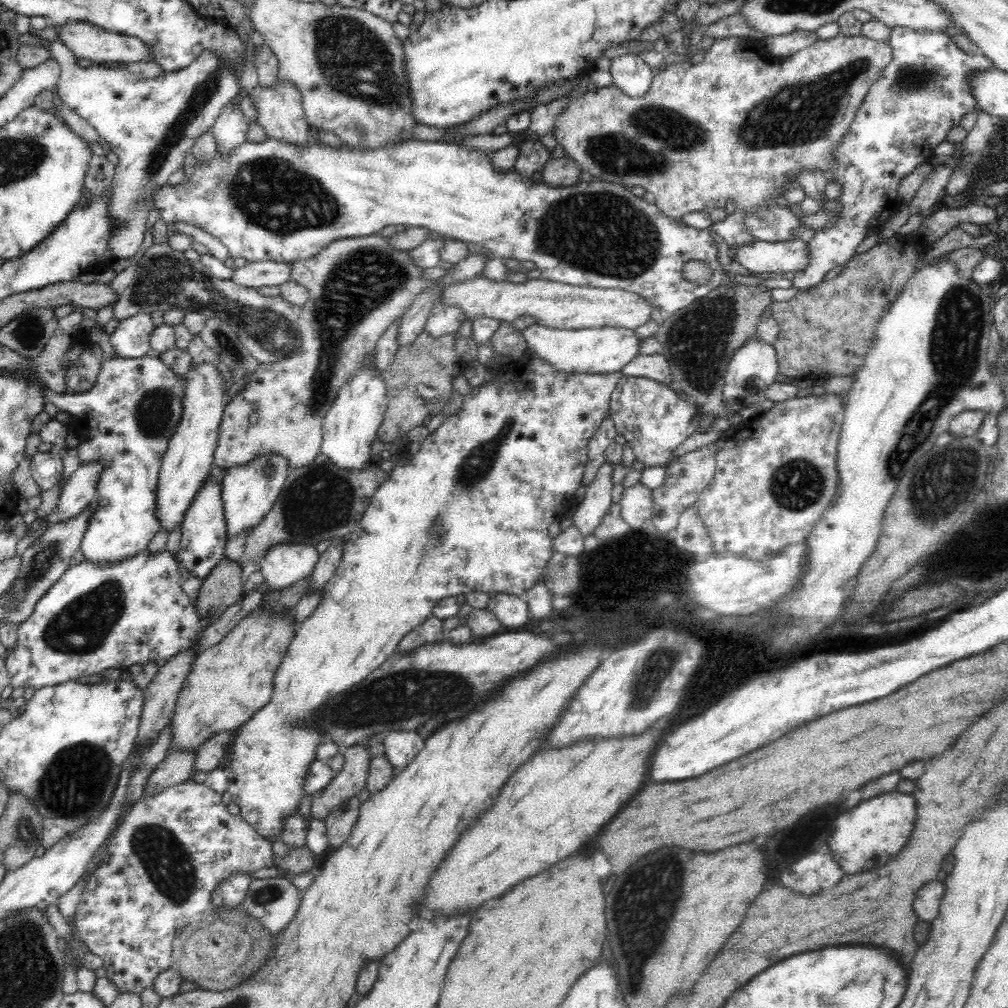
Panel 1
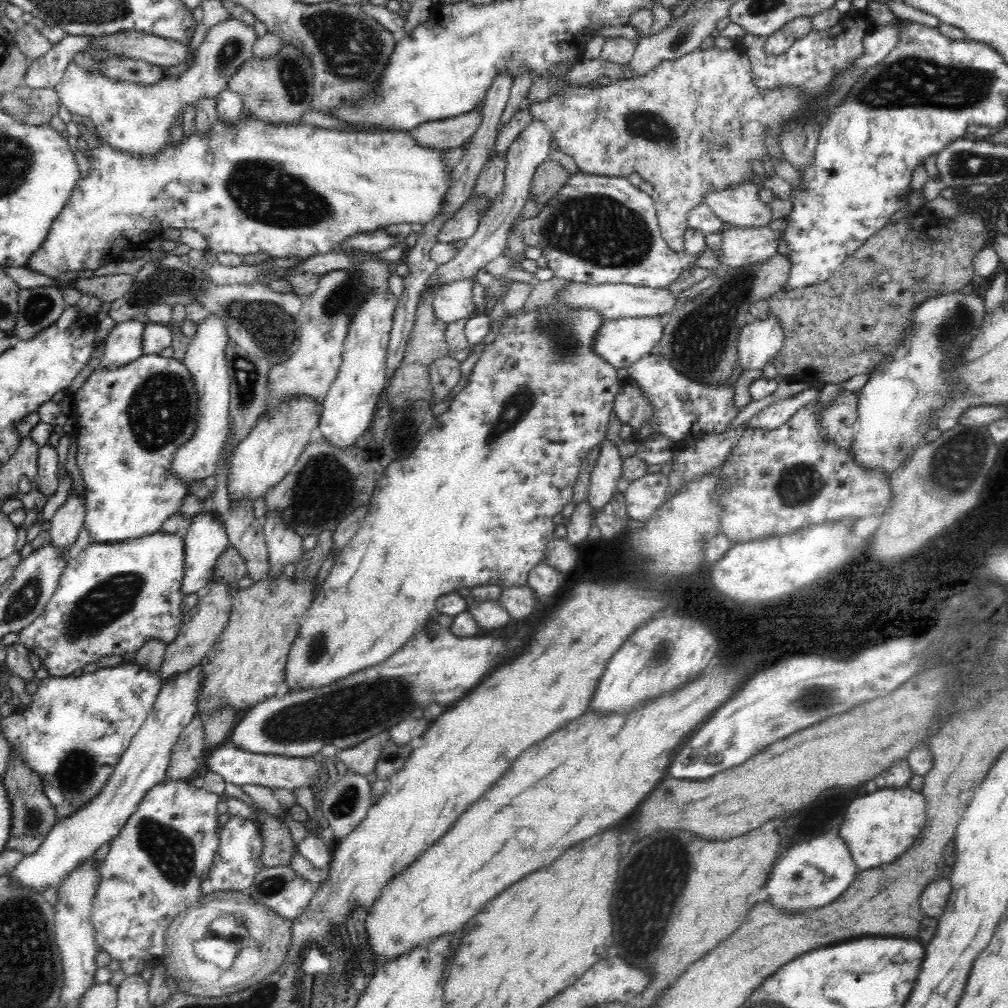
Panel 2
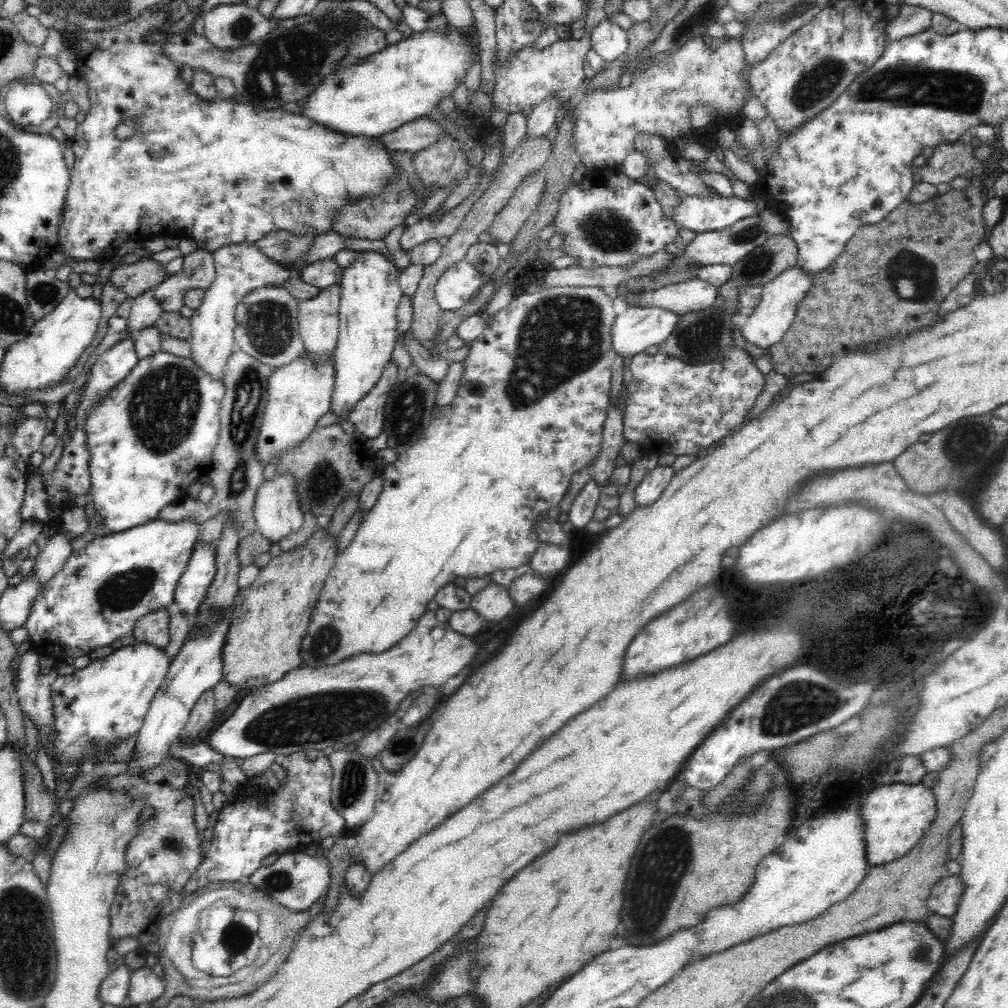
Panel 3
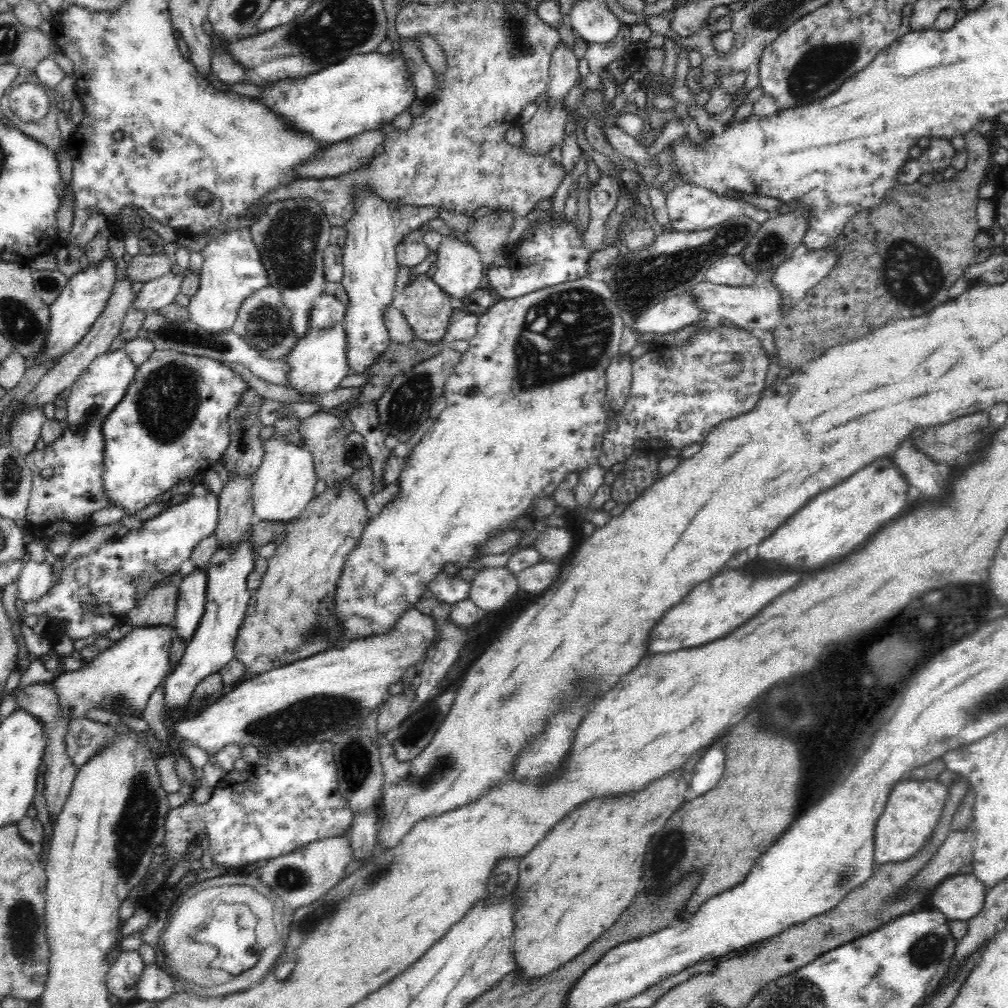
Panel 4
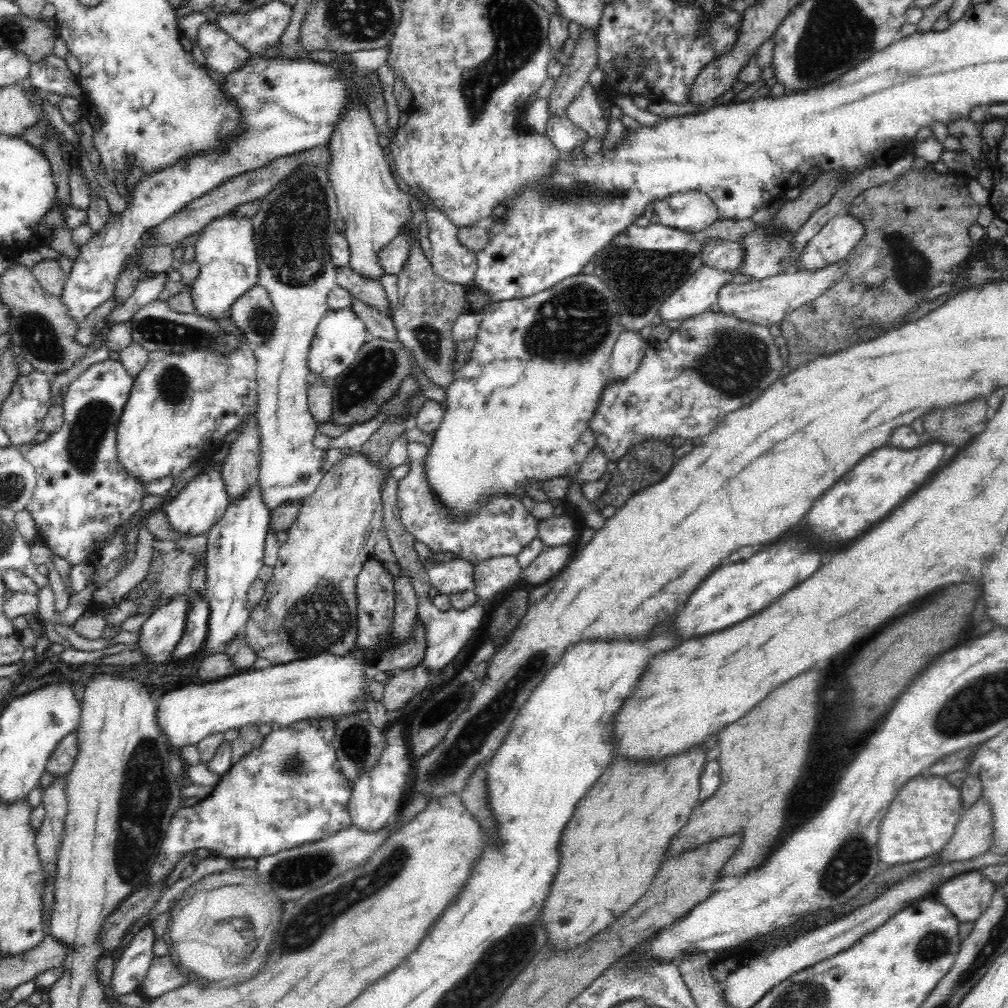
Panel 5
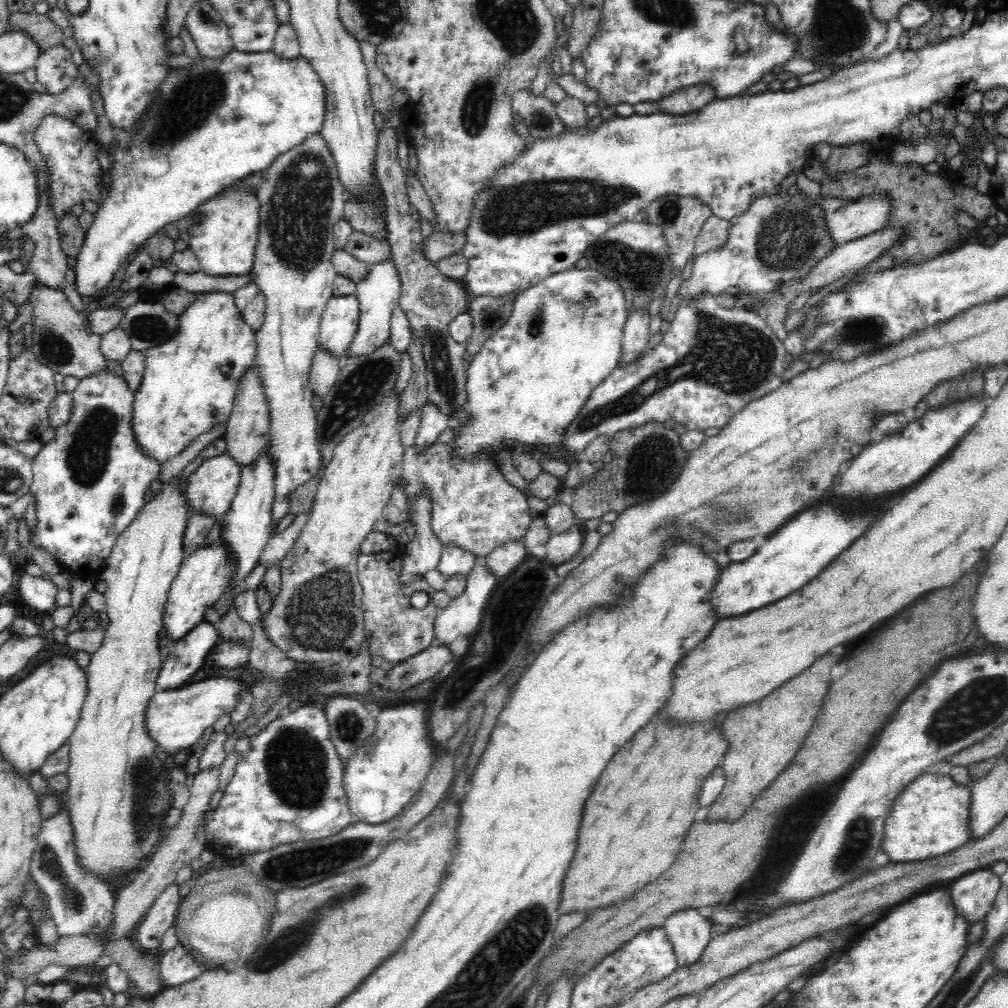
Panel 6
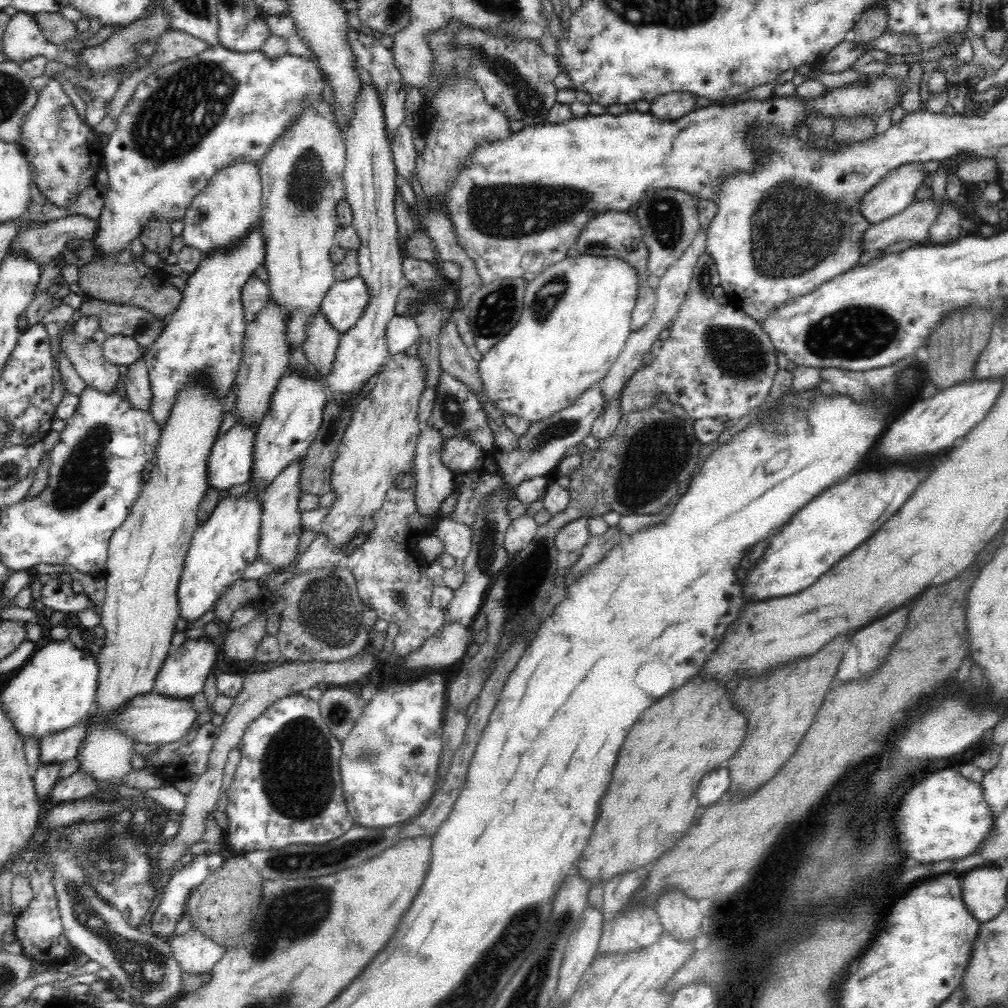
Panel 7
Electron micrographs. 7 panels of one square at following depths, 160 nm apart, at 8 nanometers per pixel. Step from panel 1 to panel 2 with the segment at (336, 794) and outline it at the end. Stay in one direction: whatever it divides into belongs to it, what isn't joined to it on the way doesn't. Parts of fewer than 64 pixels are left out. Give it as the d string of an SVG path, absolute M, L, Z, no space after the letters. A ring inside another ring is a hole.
M384 731L359 742L352 748L338 750L336 758L340 768L350 771L350 773L368 776L371 772L375 772L378 758L388 741L388 733Z

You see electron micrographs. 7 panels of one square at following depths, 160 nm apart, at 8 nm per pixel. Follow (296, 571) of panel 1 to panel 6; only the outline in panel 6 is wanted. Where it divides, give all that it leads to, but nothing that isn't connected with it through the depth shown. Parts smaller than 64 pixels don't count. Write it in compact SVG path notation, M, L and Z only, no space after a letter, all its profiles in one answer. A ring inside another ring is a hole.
M316 134L312 138L308 138L304 144L288 150L286 154L282 154L276 161L265 169L265 177L263 178L262 184L257 190L258 205L260 206L259 211L259 230L258 230L258 242L255 248L255 259L253 269L251 272L252 281L254 281L258 288L262 291L265 296L265 321L260 330L255 332L255 343L256 353L254 365L256 365L256 375L260 377L260 390L264 391L264 397L266 397L266 403L268 403L268 442L266 444L263 454L268 455L272 459L272 472L274 477L274 502L272 505L272 516L273 524L276 524L282 516L288 512L288 500L289 496L299 488L299 486L305 485L310 479L314 477L320 477L319 474L324 472L323 458L317 443L317 411L312 406L312 389L309 381L309 374L315 352L318 347L318 336L319 336L319 324L323 312L325 311L327 302L333 296L333 282L337 277L335 266L333 265L332 255L335 253L336 247L334 242L333 230L334 226L342 220L343 213L345 210L345 198L342 185L340 185L340 179L338 179L338 173L336 173L336 165L334 160L331 158L330 152L328 151L326 142L323 140L321 134Z

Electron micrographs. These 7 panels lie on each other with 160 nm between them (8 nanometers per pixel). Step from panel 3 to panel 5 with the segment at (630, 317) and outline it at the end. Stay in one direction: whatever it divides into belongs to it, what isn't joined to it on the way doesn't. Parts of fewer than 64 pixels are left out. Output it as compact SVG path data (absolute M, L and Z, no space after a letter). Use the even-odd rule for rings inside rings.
M702 265L680 288L660 305L657 315L662 324L698 316L716 302L720 286L731 282L736 273L722 272Z

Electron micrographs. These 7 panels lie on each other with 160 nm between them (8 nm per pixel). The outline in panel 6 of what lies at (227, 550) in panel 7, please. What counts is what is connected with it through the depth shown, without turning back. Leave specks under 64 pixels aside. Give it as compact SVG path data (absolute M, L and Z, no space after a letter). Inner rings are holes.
M207 541L194 554L184 558L178 575L167 593L167 600L161 614L161 630L164 629L170 641L178 642L185 638L205 617L208 606L223 596L231 582L233 566L229 554L222 547L222 541L210 545Z

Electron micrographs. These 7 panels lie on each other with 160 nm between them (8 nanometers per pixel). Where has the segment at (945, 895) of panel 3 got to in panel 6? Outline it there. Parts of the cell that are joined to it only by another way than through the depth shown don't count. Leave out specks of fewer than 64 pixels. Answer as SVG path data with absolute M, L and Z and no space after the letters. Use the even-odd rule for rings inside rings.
M982 868L952 881L948 896L957 914L969 923L977 923L984 920L999 888L999 877L988 868Z

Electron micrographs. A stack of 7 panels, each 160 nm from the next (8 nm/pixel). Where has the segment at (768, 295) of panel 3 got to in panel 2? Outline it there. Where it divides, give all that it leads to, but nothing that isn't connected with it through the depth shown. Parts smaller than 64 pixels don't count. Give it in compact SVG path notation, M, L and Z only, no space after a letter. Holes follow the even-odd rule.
M772 314L765 321L753 320L749 322L740 331L738 339L736 365L741 369L740 376L747 370L761 370L763 372L766 366L772 365L774 358L781 351L782 345L782 329Z

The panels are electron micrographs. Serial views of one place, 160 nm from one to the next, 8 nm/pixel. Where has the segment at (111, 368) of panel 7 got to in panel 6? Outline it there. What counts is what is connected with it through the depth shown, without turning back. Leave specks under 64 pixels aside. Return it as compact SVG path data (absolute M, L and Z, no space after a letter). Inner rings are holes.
M35 283L28 294L30 321L26 326L30 351L45 367L64 377L86 378L106 368L106 359L101 354L101 335L92 332L80 311L76 311L68 301L66 293L60 289L40 286Z

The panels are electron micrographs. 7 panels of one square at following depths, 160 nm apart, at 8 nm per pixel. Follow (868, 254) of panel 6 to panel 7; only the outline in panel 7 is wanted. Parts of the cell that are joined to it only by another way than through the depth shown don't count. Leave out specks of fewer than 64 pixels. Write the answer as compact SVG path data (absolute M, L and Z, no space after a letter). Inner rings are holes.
M940 201L912 202L907 208L884 220L884 222L869 225L860 240L860 254L881 251L896 242L910 240L916 245L928 238L930 227L940 213Z

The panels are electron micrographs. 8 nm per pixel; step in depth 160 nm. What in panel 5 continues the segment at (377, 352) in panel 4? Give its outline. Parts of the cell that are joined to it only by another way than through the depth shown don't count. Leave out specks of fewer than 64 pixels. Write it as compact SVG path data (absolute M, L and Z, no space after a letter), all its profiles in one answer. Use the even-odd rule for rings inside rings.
M352 102L334 131L332 142L327 145L332 153L327 173L336 195L339 219L345 223L342 233L350 249L348 267L362 279L374 281L380 281L385 275L379 261L380 251L404 232L406 226L411 224L413 215L411 197L400 190L392 178L378 137L369 110Z

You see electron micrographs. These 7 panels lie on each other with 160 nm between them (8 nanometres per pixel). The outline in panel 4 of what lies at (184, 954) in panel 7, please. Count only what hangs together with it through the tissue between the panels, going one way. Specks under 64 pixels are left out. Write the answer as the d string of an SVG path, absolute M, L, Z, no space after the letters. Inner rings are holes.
M160 961L146 965L140 980L136 982L136 997L140 1000L163 1001L173 992L174 978L168 974Z

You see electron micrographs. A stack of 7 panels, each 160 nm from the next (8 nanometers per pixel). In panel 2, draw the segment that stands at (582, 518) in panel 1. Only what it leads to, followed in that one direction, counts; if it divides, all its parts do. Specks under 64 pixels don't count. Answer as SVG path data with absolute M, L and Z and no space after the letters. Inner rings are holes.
M603 440L600 456L589 476L590 486L585 498L590 505L592 518L612 500L612 495L616 494L616 484L621 477L622 462L618 447L612 445L610 440Z

